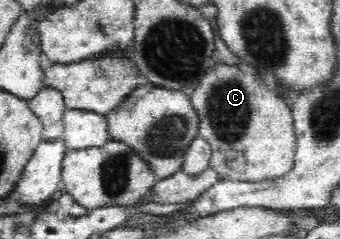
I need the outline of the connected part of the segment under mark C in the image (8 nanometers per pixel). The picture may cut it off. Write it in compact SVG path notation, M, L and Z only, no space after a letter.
M216 63L189 93L199 118L198 135L211 144L210 166L223 178L259 181L284 176L294 163L296 133L290 103L239 67Z

